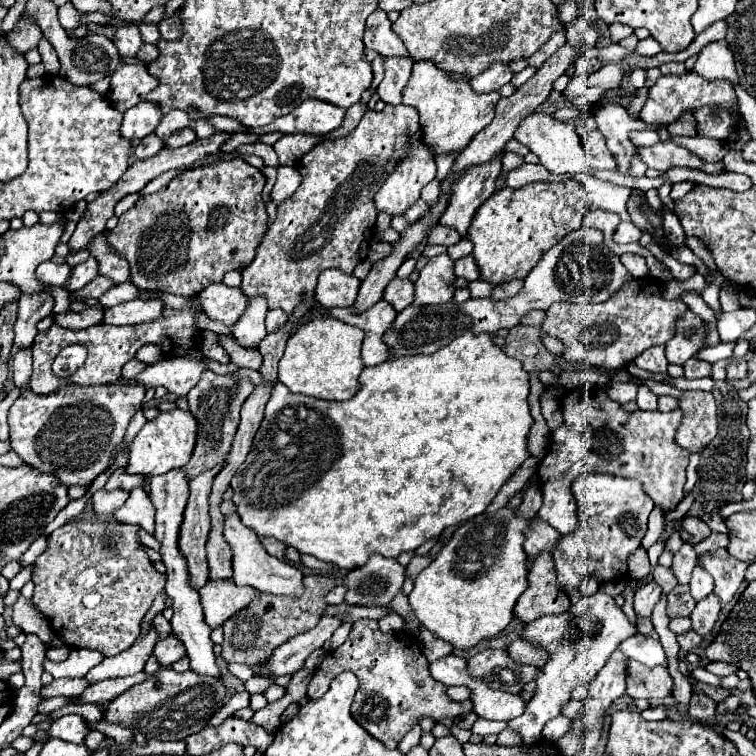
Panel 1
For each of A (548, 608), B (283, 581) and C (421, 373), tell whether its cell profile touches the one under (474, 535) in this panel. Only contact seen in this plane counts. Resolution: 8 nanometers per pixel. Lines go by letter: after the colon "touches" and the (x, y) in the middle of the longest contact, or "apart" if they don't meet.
A: touches (524, 590)
B: apart
C: touches (474, 516)

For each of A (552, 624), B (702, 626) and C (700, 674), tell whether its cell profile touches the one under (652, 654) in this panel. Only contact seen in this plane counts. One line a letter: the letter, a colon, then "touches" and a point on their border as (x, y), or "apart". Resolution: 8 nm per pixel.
A: touches (626, 638)
B: apart
C: apart

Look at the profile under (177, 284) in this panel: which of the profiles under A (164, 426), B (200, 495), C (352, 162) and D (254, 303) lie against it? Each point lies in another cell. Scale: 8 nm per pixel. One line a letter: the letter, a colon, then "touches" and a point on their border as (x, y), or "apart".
A: apart
B: apart
C: touches (257, 248)
D: apart

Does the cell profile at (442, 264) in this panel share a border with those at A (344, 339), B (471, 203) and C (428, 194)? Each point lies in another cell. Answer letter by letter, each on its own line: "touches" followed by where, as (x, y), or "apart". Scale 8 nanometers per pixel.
A: apart
B: apart
C: apart

